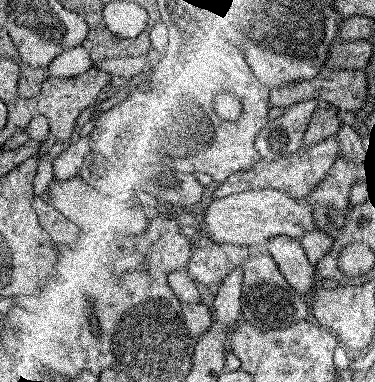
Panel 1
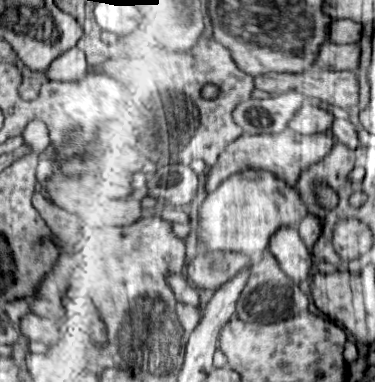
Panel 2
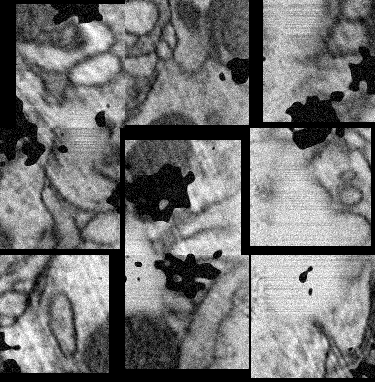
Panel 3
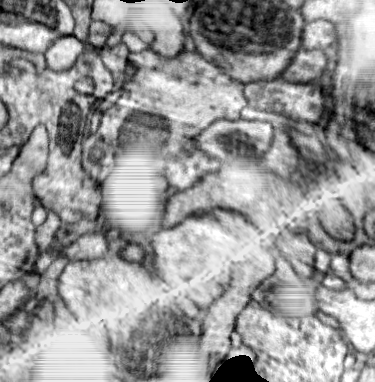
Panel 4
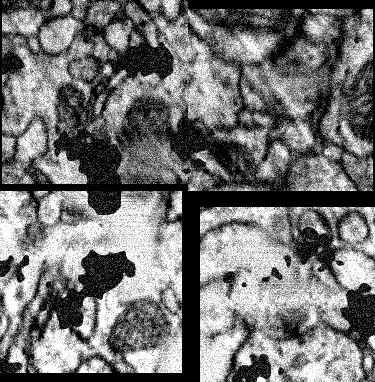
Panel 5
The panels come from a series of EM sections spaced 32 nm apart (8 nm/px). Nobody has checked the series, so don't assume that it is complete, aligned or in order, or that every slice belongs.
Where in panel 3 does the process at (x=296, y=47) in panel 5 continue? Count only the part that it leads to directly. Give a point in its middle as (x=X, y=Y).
(x=348, y=36)

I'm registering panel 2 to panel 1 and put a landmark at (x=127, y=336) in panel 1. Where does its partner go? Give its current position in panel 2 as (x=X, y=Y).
(x=131, y=334)

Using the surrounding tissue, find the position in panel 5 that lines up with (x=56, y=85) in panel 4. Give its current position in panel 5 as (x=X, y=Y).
(x=54, y=69)

